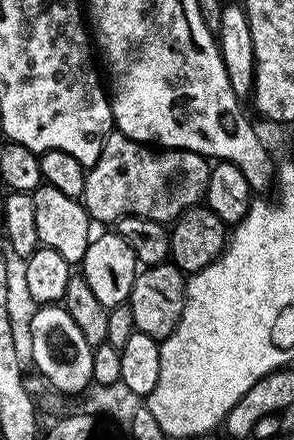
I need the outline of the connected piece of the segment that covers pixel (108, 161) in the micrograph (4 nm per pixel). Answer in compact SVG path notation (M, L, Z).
M112 130L103 142L101 158L87 169L81 203L95 222L114 222L123 216L148 216L158 224L170 225L182 212L196 207L206 197L210 173L208 157L180 148L160 150Z

